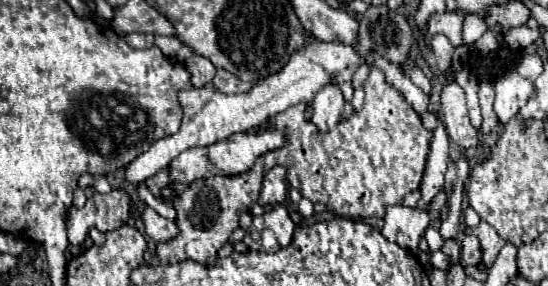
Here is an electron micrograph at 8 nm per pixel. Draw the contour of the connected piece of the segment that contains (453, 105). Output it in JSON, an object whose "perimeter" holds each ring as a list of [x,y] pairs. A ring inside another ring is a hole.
{"perimeter":[[[449,83],[441,89],[441,117],[447,135],[463,149],[477,147],[477,129],[467,117],[465,91],[457,83]]]}

